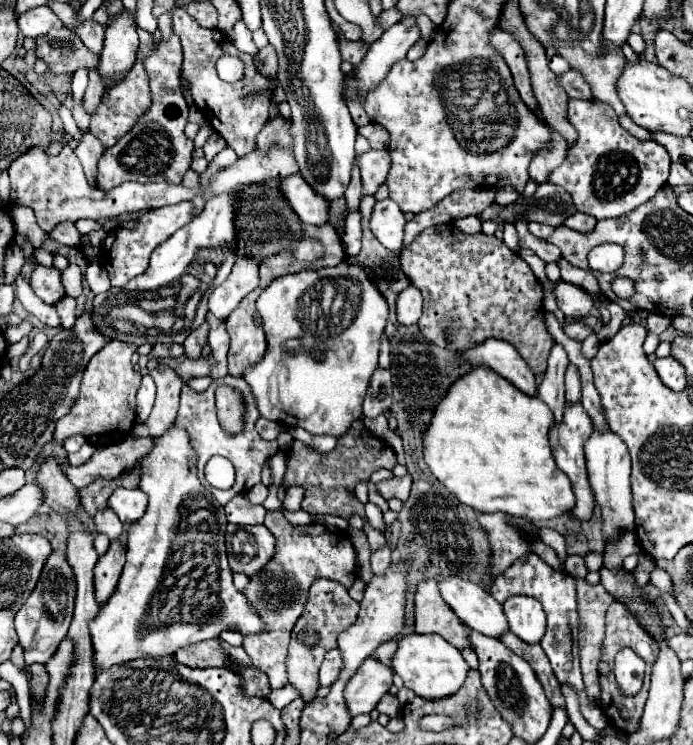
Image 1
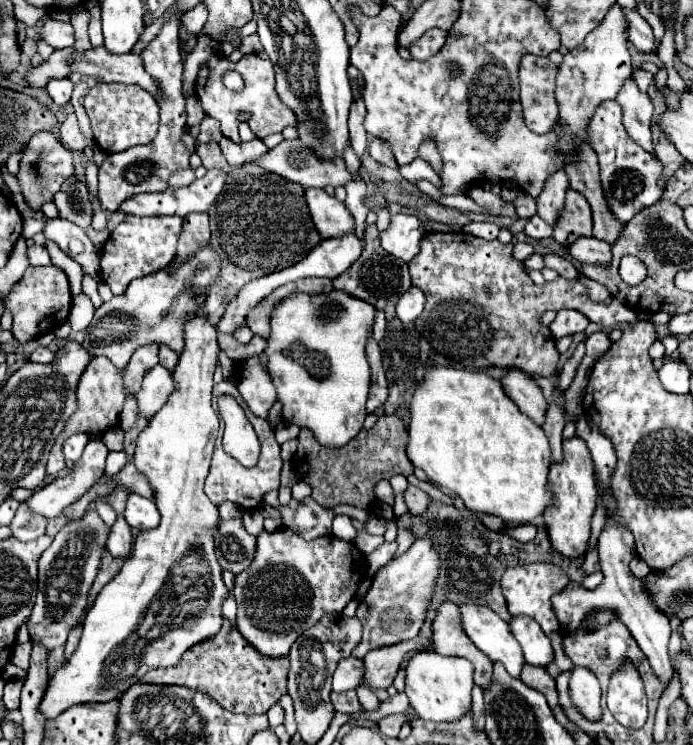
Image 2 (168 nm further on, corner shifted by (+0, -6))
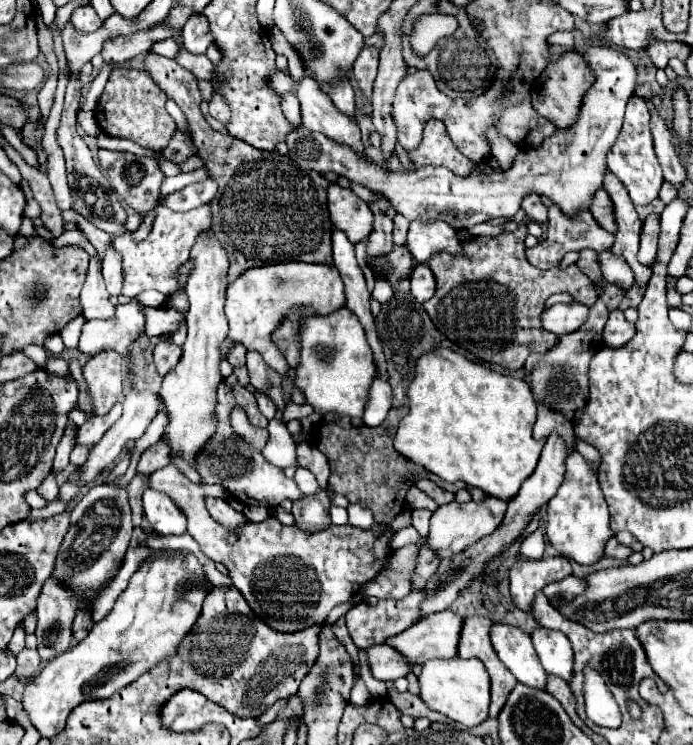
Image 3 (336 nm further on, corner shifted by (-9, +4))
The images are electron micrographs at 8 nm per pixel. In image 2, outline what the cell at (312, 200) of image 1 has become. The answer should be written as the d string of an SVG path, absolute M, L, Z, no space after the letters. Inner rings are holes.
M306 189L306 203L314 227L322 239L340 237L354 231L354 219L350 211L346 211L344 203L340 203L336 197L330 197L324 189Z

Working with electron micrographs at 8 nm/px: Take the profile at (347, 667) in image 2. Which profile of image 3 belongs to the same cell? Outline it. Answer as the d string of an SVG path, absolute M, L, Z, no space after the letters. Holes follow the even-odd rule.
M385 643L369 647L367 655L369 655L371 673L379 681L395 681L399 677L405 677L417 665L417 663L405 661L401 653L397 653L395 649L391 649L391 645L385 645Z

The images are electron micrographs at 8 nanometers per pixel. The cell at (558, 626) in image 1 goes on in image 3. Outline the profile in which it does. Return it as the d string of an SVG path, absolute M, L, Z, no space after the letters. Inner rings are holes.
M557 555L549 559L519 559L511 571L509 571L509 581L511 581L511 597L513 603L529 613L531 601L537 591L541 591L547 583L561 581L571 575L571 563Z

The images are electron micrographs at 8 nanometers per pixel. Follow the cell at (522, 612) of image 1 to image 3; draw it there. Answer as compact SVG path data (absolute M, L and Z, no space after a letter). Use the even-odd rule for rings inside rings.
M543 627L537 629L531 639L543 669L549 675L557 675L569 683L573 679L573 651L569 639L559 631L549 631Z

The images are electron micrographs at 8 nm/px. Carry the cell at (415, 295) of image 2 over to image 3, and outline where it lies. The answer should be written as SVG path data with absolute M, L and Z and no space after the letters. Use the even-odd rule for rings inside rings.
M417 265L411 273L411 293L413 297L423 303L433 297L435 293L435 275L429 265Z

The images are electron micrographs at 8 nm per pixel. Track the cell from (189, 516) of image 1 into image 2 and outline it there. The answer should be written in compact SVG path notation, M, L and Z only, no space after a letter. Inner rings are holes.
M202 309L196 311L196 319L186 323L184 341L184 353L174 369L176 391L140 433L134 451L134 463L154 489L154 503L162 515L162 521L158 527L138 533L132 555L124 561L122 571L100 591L92 609L88 611L82 639L72 653L72 659L50 675L50 683L40 705L40 711L46 719L56 719L62 711L78 703L104 703L118 699L120 693L124 693L132 683L140 681L144 673L174 665L180 661L184 651L216 635L222 627L222 603L228 597L228 587L222 581L222 567L214 553L214 535L216 523L220 523L220 513L204 493L204 479L208 475L214 439L218 433L218 417L210 403L212 375L218 361L218 341L216 329L204 319Z

